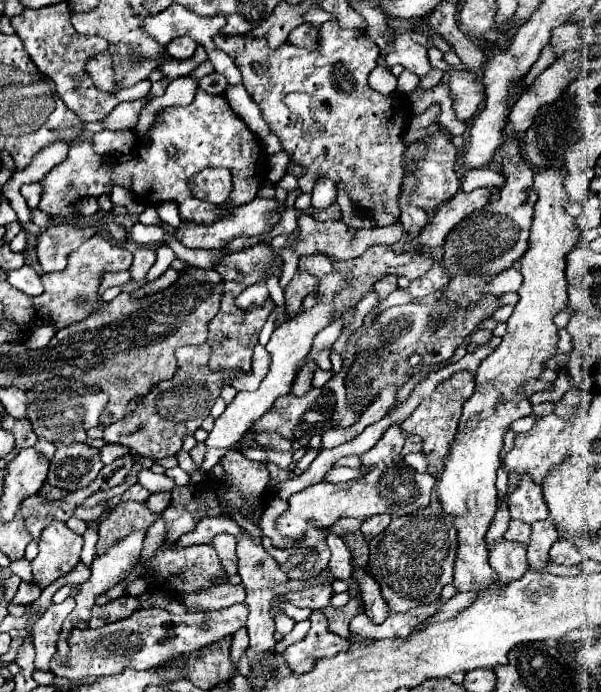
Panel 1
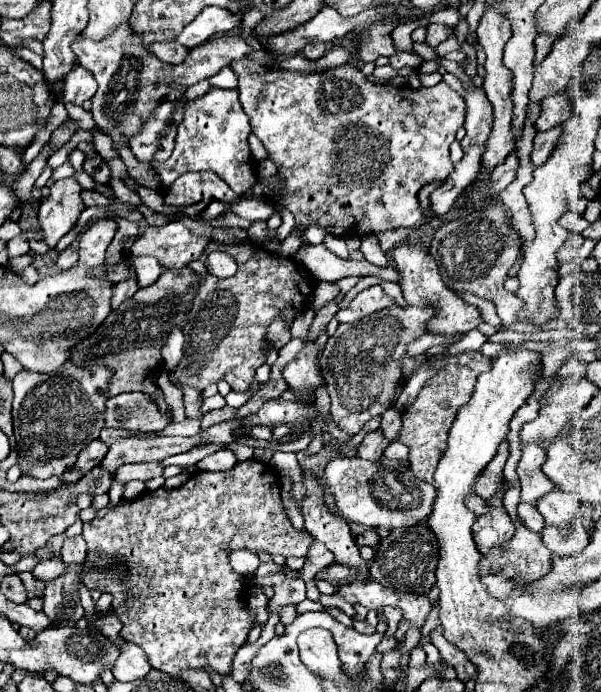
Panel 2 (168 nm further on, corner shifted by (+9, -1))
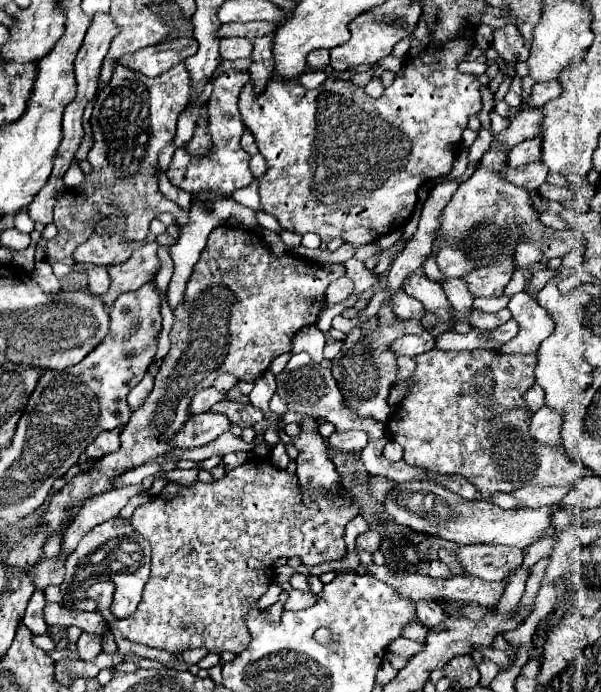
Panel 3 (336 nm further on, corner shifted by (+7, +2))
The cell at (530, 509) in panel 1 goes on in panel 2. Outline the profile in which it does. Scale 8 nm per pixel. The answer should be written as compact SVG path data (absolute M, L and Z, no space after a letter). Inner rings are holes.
M532 443L532 445L522 447L522 457L518 463L518 475L520 475L520 485L522 485L522 493L520 493L522 503L536 505L536 501L542 495L546 495L548 491L554 489L554 485L546 479L546 475L540 469L544 461L546 461L546 449L542 447L542 443Z

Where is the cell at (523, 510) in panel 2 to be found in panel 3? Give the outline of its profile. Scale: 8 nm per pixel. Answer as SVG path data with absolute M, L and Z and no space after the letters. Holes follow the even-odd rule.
M494 492L490 496L490 502L496 504L496 506L500 506L500 508L520 508L520 504L516 500L512 500L510 494L502 494L502 492L498 492L498 494Z

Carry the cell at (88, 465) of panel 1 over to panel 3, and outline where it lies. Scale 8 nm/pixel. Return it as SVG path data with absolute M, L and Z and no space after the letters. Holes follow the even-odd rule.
M114 428L110 432L100 432L96 436L96 440L86 448L86 454L96 460L100 456L106 456L106 454L112 454L120 448L120 432L122 428Z

